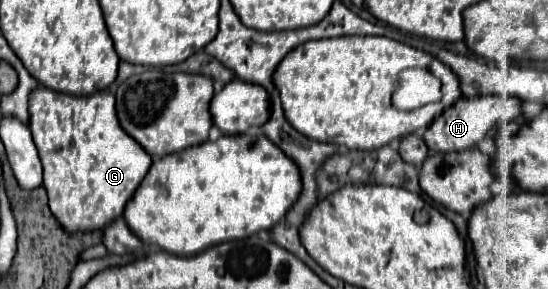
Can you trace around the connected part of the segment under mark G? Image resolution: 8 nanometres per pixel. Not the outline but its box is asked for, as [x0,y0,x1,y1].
[28,85,152,231]

